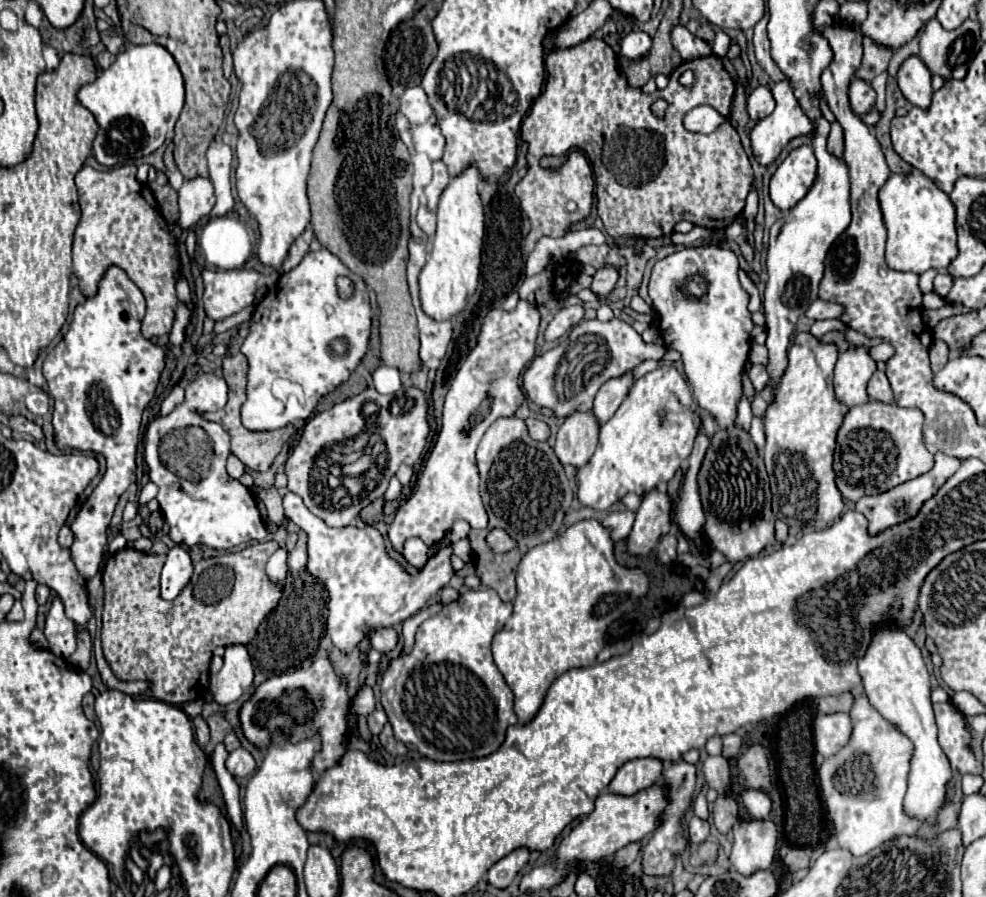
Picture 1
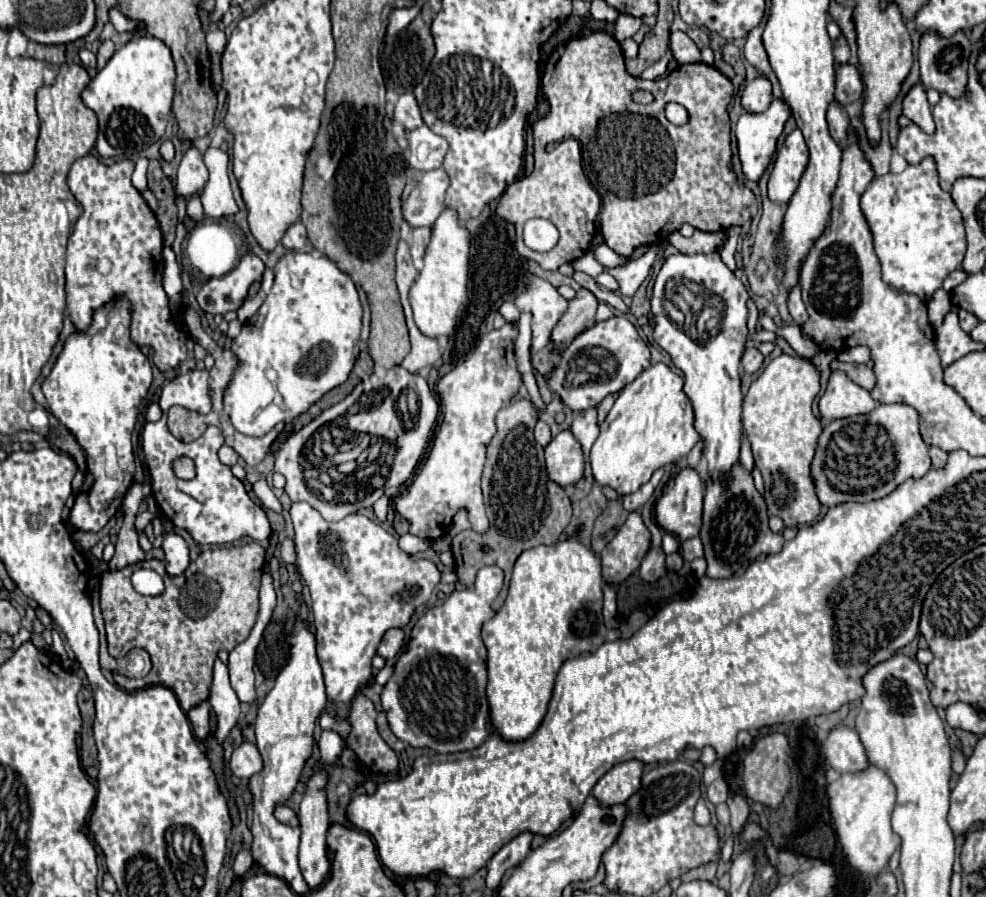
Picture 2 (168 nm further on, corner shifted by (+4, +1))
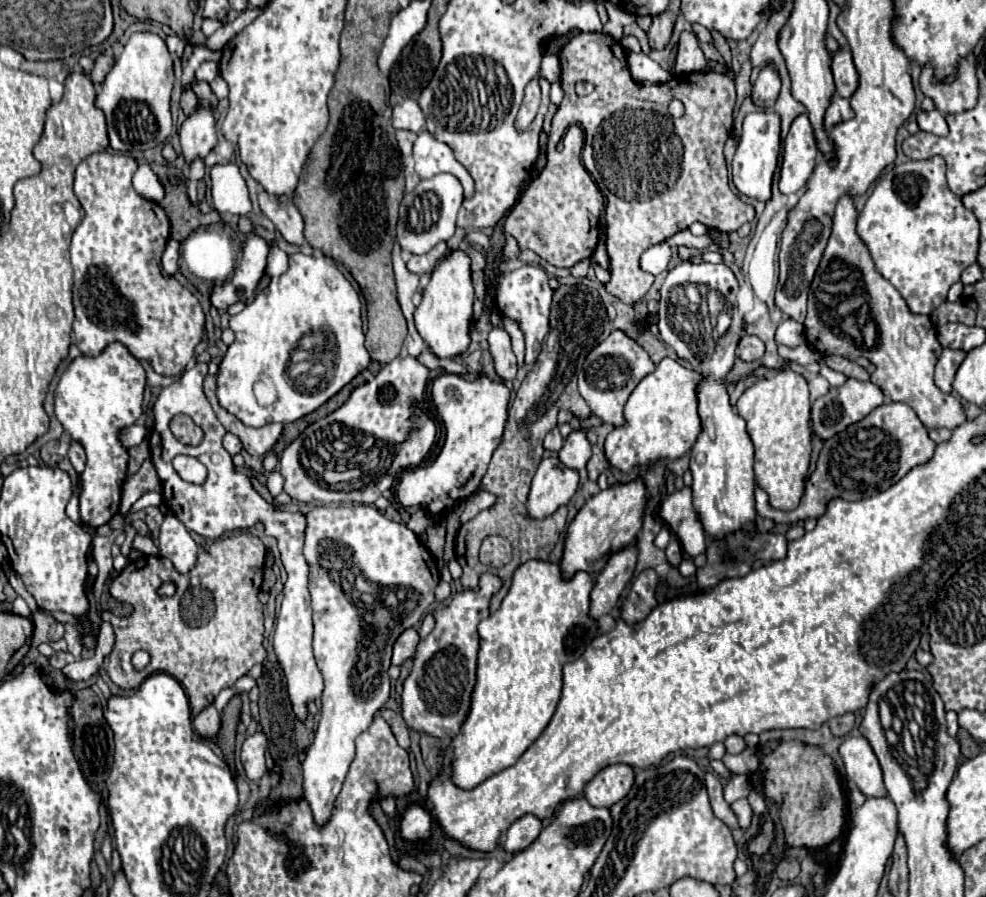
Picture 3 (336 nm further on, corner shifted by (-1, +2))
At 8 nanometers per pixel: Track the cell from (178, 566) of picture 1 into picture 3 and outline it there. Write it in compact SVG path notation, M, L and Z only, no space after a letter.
M165 514L165 520L161 524L159 550L161 556L169 558L181 574L189 572L195 566L197 544L193 542L185 524L173 514Z

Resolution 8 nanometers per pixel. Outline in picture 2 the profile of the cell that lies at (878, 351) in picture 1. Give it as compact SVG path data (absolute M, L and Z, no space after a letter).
M852 347L852 349L846 349L846 351L838 353L838 359L846 361L846 363L868 363L870 361L870 351L866 347Z

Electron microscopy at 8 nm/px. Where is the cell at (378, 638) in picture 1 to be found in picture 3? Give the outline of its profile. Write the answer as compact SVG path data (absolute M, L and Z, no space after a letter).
M413 628L405 630L405 632L397 638L397 642L395 642L395 646L393 646L393 660L391 660L391 662L393 662L395 666L401 666L407 658L413 658L413 652L415 652L417 644L419 644L419 634L417 634L417 630L413 630Z

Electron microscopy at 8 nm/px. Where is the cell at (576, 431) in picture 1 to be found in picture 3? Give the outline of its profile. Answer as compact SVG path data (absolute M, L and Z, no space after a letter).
M547 456L537 468L529 492L529 516L545 518L567 504L579 488L579 470L567 468L557 456Z

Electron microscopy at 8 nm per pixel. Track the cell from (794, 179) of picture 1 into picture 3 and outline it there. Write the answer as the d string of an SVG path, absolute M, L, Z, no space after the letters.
M801 114L797 116L797 120L793 120L791 130L783 144L783 164L781 164L781 178L779 178L781 194L799 192L807 184L815 168L817 154L819 152L813 140L809 118Z

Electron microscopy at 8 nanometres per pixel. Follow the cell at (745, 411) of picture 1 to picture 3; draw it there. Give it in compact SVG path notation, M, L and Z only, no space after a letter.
M895 402L883 404L863 420L851 424L843 432L825 440L817 458L817 468L807 480L805 500L799 504L797 510L793 512L775 510L769 504L769 496L761 488L755 490L755 502L757 502L755 508L761 518L771 518L777 524L799 522L803 518L817 518L825 514L827 504L833 498L861 500L865 494L865 482L869 490L875 490L875 486L877 490L885 490L893 486L911 468L919 464L927 464L933 458L933 452L935 452L935 442L927 436L927 428L921 424L921 420L917 418L911 406L895 404Z

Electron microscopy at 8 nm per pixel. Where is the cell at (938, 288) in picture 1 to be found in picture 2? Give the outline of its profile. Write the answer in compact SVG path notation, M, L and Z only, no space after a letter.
M956 269L950 273L950 277L944 281L944 291L952 291L956 285L960 285L964 279L968 277L968 273L964 273L964 269Z

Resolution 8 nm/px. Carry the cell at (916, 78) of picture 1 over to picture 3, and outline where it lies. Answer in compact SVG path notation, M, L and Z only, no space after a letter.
M919 110L917 112L917 124L923 132L931 132L935 136L945 136L949 132L947 122L939 110L931 110L931 112Z

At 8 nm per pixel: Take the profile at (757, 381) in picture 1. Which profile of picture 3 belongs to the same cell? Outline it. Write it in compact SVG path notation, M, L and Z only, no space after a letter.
M743 336L739 342L739 350L737 356L745 362L755 362L759 358L763 358L765 354L765 344L757 338L757 336Z

